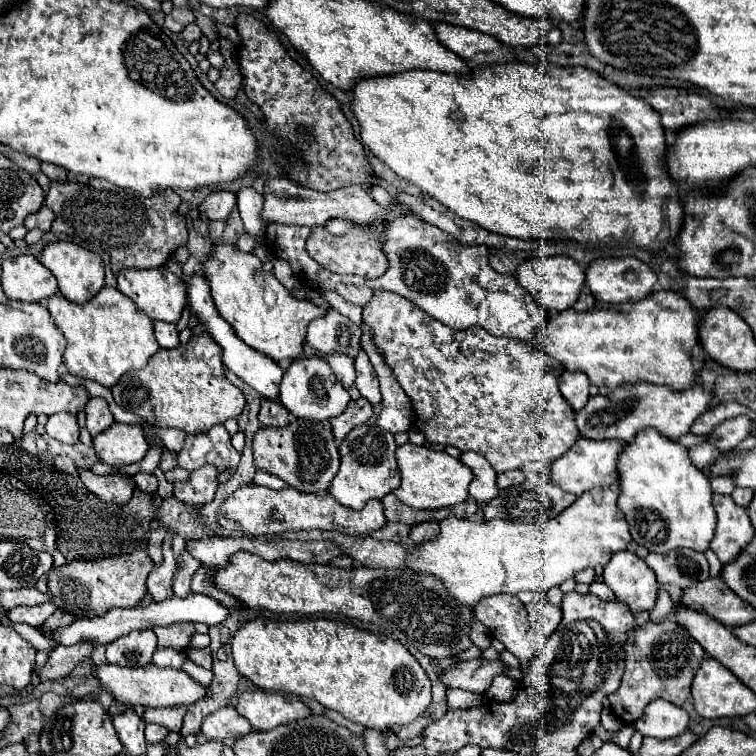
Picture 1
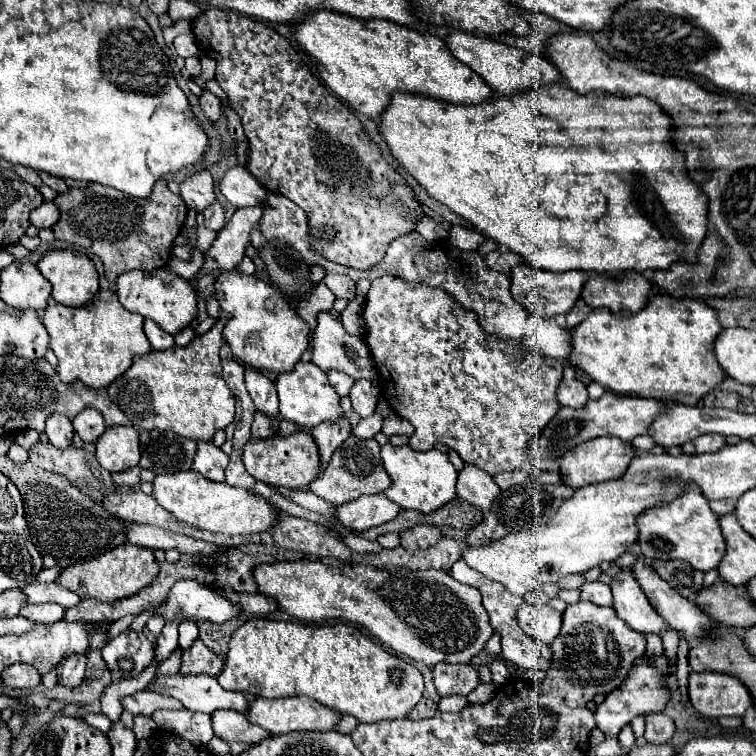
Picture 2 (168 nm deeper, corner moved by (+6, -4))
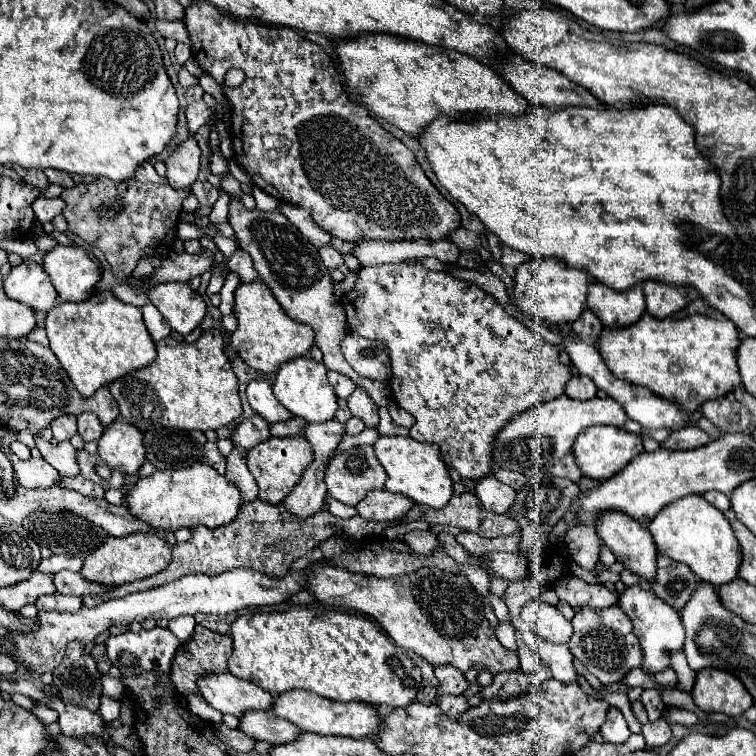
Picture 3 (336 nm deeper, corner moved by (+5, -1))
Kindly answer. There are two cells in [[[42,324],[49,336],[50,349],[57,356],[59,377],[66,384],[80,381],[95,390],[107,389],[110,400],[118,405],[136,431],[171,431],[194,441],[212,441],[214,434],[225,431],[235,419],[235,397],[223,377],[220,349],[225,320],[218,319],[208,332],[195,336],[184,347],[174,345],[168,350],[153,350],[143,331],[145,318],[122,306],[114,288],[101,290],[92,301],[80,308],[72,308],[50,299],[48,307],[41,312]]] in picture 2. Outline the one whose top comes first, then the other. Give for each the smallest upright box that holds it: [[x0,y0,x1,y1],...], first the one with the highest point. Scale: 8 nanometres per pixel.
[[41,288,153,389],[107,318,236,441]]

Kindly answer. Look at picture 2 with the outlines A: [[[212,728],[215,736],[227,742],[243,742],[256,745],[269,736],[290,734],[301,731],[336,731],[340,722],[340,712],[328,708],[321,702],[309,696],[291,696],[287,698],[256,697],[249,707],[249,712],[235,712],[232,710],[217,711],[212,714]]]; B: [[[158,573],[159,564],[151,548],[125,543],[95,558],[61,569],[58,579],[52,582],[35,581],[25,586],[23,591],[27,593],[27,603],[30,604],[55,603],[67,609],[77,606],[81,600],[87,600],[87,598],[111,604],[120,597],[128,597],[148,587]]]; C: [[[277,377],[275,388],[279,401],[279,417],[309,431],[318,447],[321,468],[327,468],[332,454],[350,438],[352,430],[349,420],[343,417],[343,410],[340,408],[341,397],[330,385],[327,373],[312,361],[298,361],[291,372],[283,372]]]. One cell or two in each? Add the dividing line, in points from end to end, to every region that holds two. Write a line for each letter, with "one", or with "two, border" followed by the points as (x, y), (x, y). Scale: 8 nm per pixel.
A: two, border (245, 713), (252, 722), (263, 727), (272, 735)
B: two, border (58, 579), (60, 584), (70, 588), (81, 599)
C: two, border (342, 417), (340, 416), (333, 421), (323, 421), (315, 425), (310, 431)

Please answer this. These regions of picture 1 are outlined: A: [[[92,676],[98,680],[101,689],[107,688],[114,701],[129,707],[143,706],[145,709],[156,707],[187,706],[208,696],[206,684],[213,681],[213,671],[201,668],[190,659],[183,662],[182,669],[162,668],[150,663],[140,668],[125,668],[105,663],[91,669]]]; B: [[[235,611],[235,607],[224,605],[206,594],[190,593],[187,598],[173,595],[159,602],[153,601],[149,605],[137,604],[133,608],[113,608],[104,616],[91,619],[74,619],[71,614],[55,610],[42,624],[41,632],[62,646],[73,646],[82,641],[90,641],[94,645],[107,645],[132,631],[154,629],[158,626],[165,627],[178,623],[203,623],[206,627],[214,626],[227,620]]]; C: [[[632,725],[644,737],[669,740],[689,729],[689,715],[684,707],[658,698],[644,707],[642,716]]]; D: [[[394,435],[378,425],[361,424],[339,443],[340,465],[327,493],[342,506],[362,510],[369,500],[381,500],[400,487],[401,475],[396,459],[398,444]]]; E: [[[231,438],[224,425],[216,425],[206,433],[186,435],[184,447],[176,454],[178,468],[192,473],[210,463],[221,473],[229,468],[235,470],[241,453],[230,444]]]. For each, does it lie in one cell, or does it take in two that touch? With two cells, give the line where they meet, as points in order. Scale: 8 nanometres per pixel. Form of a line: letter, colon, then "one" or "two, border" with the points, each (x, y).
A: two, border (181, 669), (195, 681), (205, 684)
B: two, border (75, 620), (64, 627), (53, 629), (47, 634)
C: one
D: one
E: one

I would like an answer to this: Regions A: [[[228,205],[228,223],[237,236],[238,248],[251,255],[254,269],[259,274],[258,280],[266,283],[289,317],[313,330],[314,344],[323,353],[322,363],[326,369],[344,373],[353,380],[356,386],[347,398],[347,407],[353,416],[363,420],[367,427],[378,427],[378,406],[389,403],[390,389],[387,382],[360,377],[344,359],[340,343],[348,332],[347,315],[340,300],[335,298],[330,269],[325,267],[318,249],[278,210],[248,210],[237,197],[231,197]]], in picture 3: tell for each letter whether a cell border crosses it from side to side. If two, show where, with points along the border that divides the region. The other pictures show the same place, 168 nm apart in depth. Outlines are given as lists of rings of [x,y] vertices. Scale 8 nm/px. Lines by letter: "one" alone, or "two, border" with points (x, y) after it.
A: two, border (356, 386), (360, 386), (377, 406)

